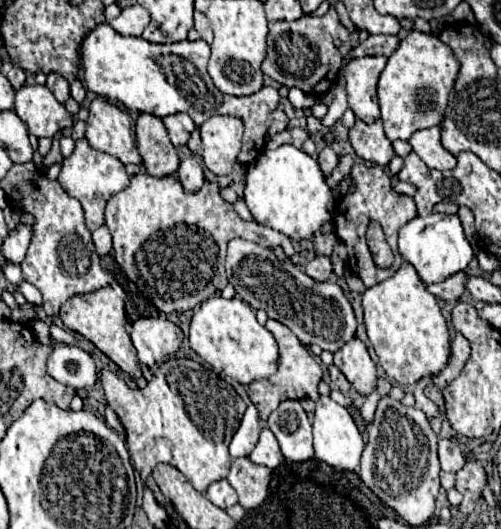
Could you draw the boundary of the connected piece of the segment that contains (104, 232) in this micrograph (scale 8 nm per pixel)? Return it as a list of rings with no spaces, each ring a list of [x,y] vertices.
[[[105,224],[99,226],[97,230],[93,230],[93,242],[95,242],[95,248],[97,248],[99,256],[105,256],[113,250],[111,234],[109,234],[109,228]]]

